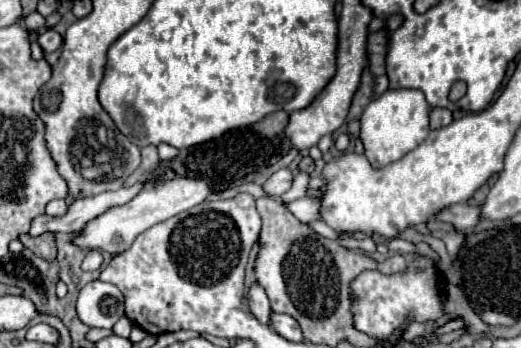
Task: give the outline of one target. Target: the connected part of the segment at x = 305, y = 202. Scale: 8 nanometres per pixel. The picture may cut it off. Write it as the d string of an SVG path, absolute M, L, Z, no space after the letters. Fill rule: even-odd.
M303 197L303 199L291 201L289 209L303 223L319 219L319 199L315 199L315 197Z

